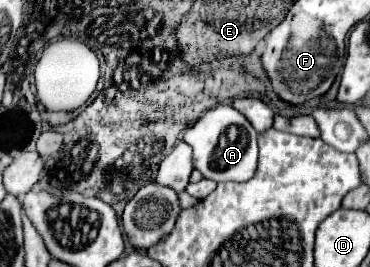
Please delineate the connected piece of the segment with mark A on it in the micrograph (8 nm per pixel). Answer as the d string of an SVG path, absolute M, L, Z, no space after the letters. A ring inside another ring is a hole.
M217 105L209 109L193 127L187 129L185 143L193 149L193 169L215 183L249 181L257 169L257 131L231 105Z

